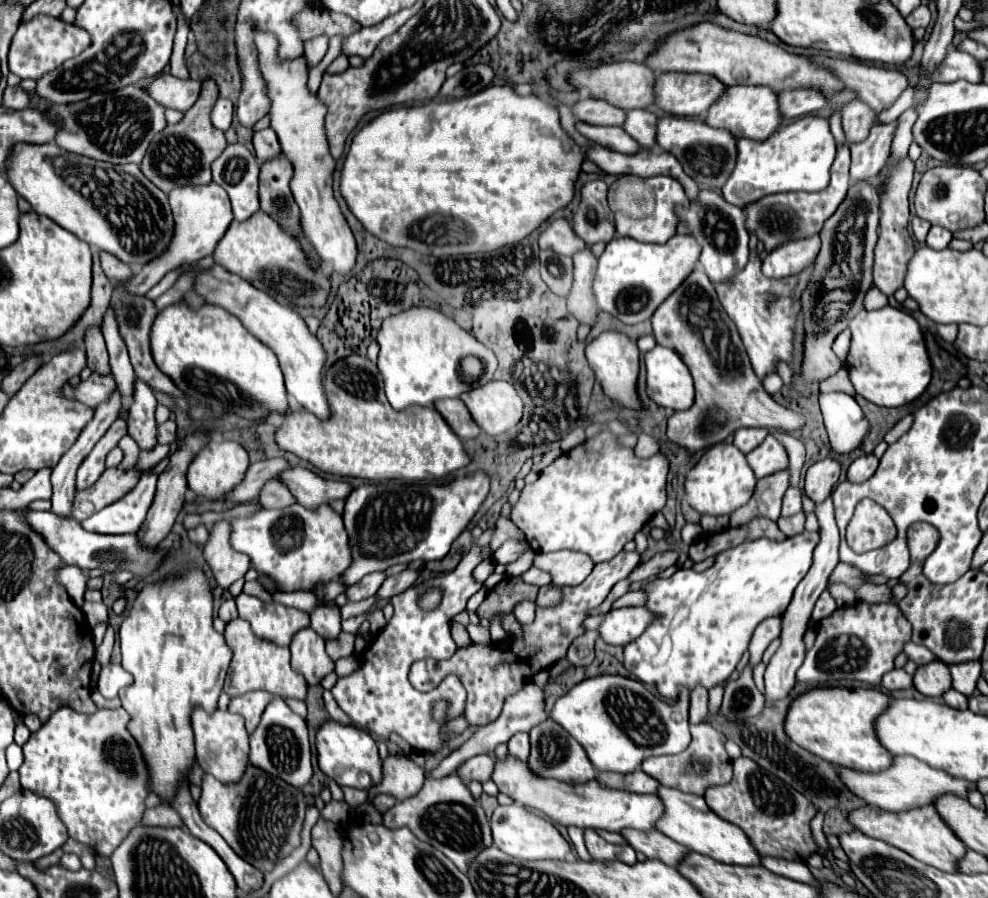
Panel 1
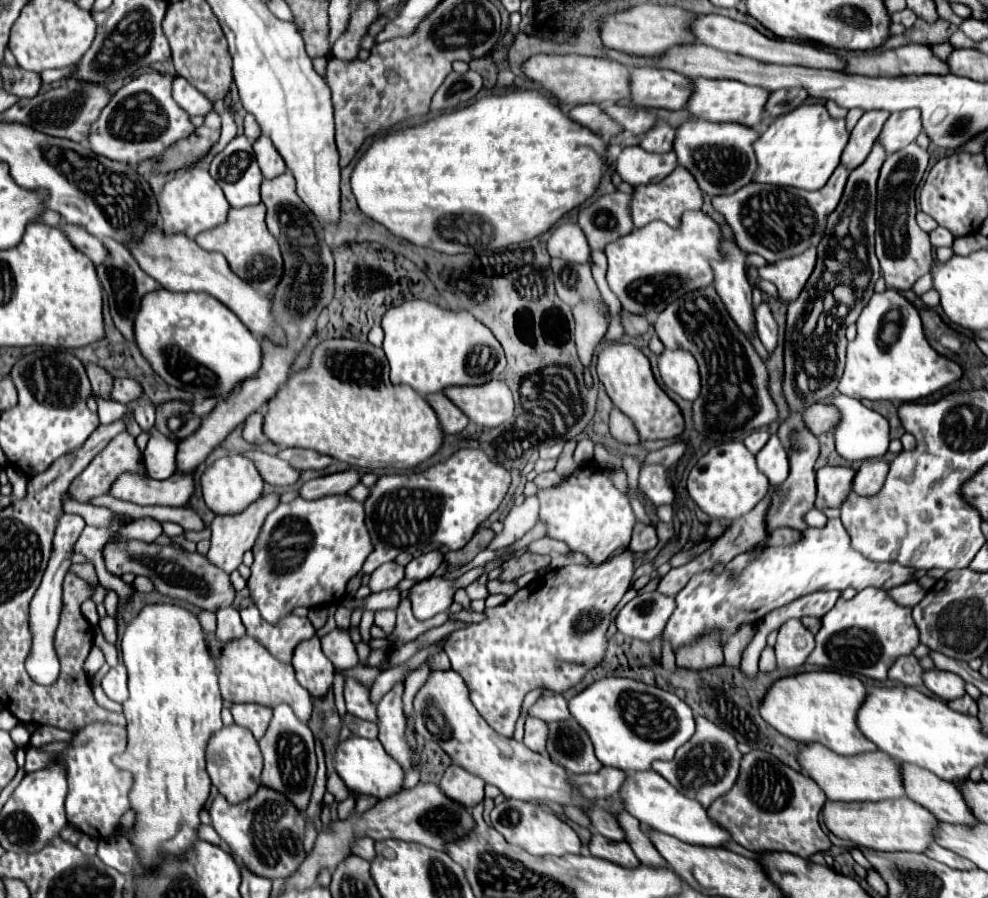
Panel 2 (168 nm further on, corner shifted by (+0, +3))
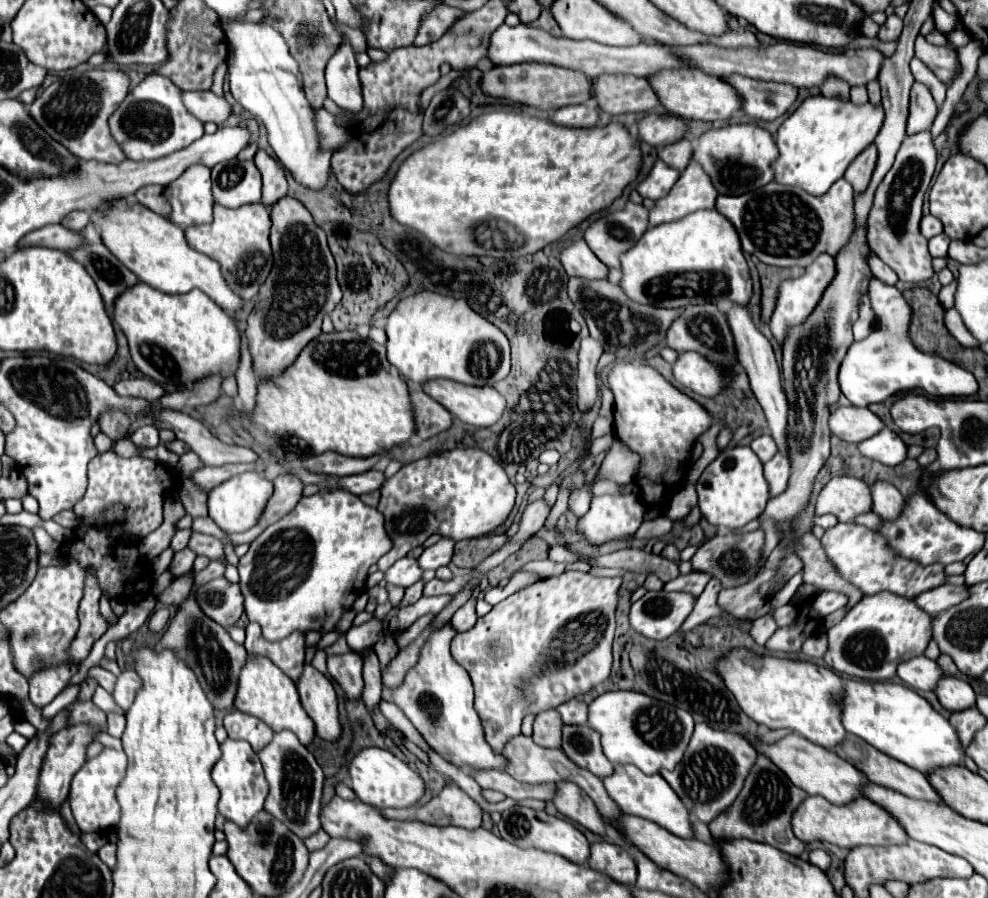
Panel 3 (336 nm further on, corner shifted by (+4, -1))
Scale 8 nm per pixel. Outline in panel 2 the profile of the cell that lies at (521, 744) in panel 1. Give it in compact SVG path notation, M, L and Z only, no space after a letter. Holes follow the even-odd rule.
M527 718L523 744L533 752L545 752L545 728L547 724L537 718Z

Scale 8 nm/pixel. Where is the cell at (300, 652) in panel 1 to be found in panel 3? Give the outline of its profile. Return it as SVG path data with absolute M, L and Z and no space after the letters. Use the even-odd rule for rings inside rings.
M305 664L303 676L297 682L301 704L315 724L315 732L321 740L337 742L341 736L341 722L337 710L337 694L325 674Z

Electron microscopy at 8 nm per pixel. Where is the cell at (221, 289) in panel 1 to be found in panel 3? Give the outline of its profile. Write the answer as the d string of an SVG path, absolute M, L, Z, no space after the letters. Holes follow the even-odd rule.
M117 200L113 206L105 210L93 210L91 222L101 230L101 240L121 260L137 278L151 288L157 288L167 294L183 294L193 288L203 290L211 300L215 300L223 310L235 314L241 308L239 296L225 284L219 264L205 254L189 248L185 234L179 226L167 222L163 216L151 212L141 204L129 204L125 200Z

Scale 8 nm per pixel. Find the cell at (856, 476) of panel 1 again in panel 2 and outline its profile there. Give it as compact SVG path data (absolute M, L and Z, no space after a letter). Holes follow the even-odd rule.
M869 458L863 460L859 470L855 472L853 478L853 490L861 496L871 496L873 492L877 492L877 488L881 488L885 476L887 476L889 464L885 458Z

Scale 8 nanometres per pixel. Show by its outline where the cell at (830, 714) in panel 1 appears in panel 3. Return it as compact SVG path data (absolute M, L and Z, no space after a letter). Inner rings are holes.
M735 648L717 658L715 668L741 710L757 724L769 728L791 728L803 738L829 750L845 738L841 708L835 696L841 692L843 682L829 668L791 658L757 656L747 648Z

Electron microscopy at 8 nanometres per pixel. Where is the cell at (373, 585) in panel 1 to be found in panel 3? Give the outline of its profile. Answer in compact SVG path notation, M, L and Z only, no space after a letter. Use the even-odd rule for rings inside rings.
M401 558L397 560L387 572L385 572L385 580L389 584L395 584L395 586L411 586L415 584L419 578L421 578L423 570L419 568L417 564L417 558Z

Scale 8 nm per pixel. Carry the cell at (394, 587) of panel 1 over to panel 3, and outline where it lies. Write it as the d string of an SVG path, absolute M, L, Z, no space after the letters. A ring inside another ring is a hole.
M447 536L441 538L437 544L423 550L423 554L419 556L419 566L423 570L437 570L441 566L447 566L451 562L453 548L455 548L455 540Z

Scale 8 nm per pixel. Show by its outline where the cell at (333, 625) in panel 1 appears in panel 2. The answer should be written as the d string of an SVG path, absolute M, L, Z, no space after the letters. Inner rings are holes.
M341 628L331 630L329 634L325 634L321 638L321 644L323 644L325 656L335 664L337 670L351 668L351 666L359 664L355 644L351 646L351 638L349 638L347 630L341 630Z

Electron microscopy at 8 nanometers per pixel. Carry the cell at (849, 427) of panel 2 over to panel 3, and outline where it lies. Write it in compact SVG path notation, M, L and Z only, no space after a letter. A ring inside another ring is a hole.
M885 428L881 434L861 442L859 450L863 456L875 458L885 466L897 466L907 458L907 444L889 428Z

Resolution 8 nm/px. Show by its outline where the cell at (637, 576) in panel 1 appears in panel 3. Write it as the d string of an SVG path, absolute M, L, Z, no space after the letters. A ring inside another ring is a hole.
M753 530L753 532L729 532L729 534L717 534L715 538L703 542L693 556L691 564L699 572L709 572L713 578L717 578L723 588L737 588L747 582L751 582L761 568L761 552L765 546L765 532Z

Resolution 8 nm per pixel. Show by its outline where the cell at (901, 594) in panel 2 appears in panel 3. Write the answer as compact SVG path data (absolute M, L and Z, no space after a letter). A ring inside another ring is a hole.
M945 584L941 588L933 588L921 596L917 596L917 604L931 616L939 616L941 612L949 610L955 604L961 604L965 598L969 596L969 586L961 584L961 586L953 586L953 584Z

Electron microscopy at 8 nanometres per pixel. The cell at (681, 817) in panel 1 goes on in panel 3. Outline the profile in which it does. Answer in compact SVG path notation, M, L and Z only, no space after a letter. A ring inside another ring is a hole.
M617 766L615 772L607 778L603 778L603 784L611 796L611 800L625 812L633 816L641 816L647 820L653 820L655 824L667 828L669 832L681 836L681 838L693 838L693 828L689 820L689 810L685 810L685 804L679 800L679 796L673 792L673 788L663 780L661 774L643 774L635 766Z

